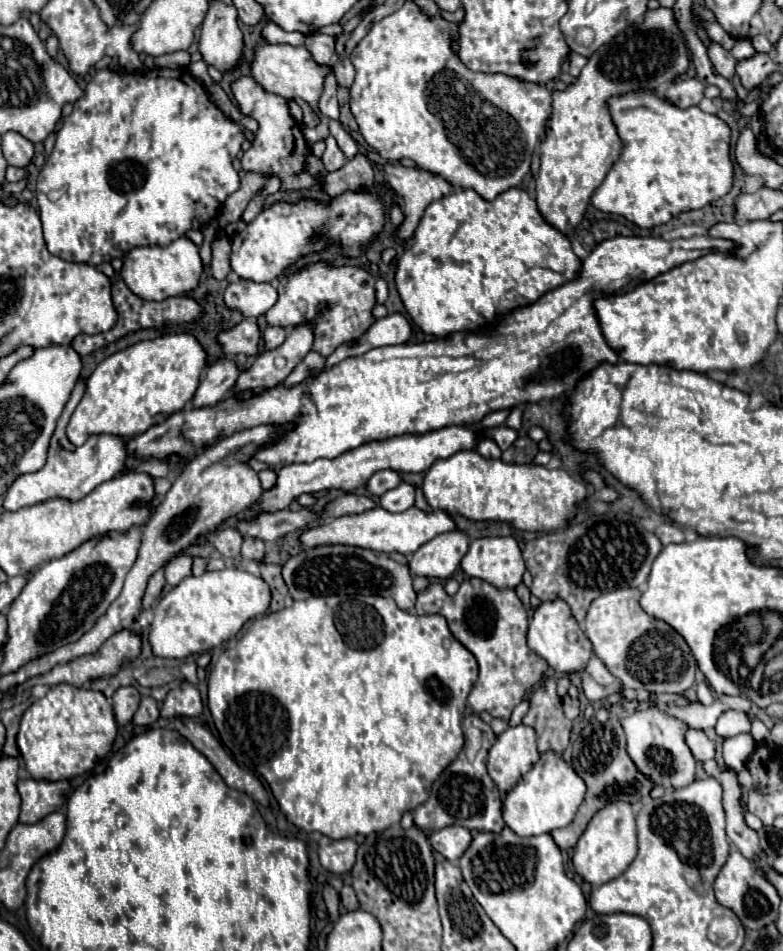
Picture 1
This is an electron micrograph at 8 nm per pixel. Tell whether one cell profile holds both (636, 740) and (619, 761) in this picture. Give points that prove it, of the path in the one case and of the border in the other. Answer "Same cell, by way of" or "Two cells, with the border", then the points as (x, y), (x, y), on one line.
Two cells, with the border (620, 719), (626, 734), (628, 755), (635, 762), (636, 767), (656, 785)

